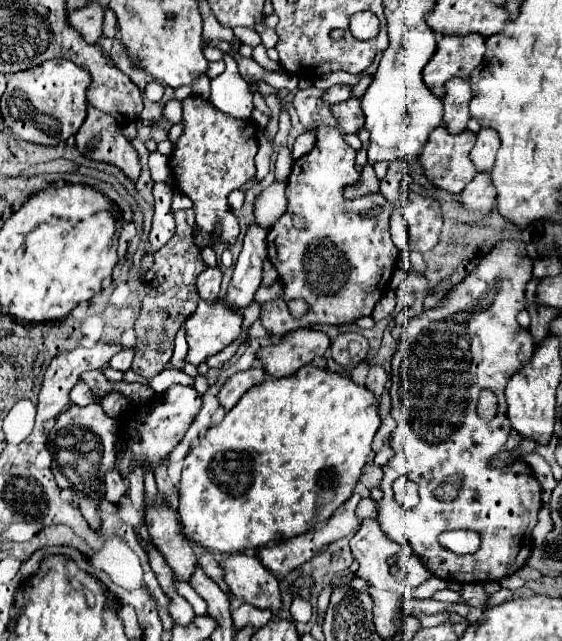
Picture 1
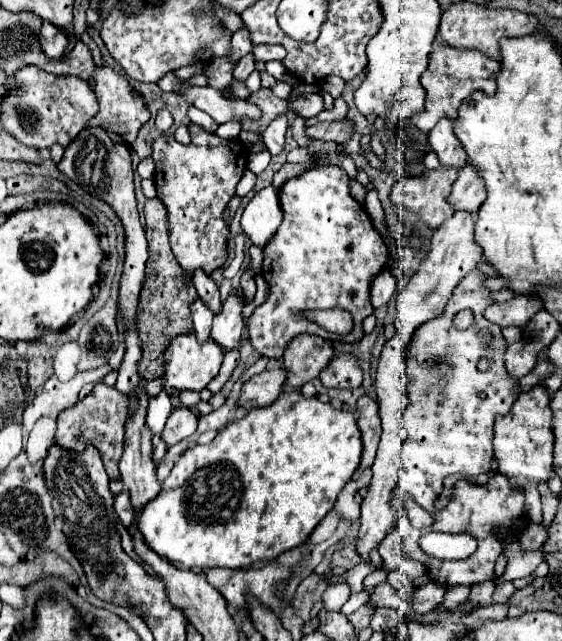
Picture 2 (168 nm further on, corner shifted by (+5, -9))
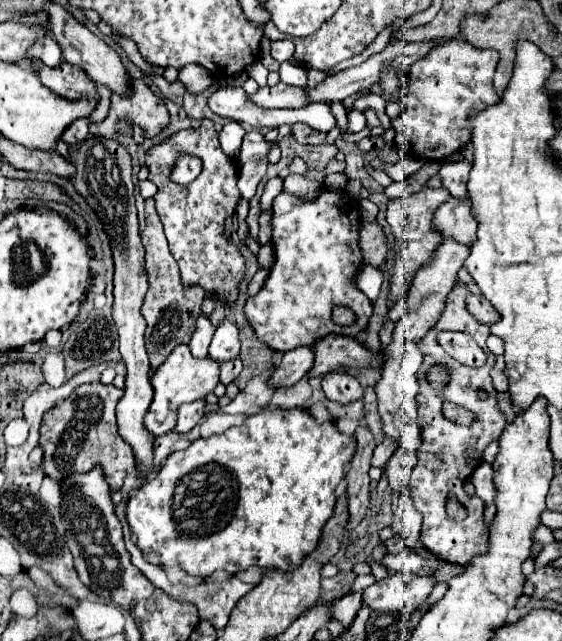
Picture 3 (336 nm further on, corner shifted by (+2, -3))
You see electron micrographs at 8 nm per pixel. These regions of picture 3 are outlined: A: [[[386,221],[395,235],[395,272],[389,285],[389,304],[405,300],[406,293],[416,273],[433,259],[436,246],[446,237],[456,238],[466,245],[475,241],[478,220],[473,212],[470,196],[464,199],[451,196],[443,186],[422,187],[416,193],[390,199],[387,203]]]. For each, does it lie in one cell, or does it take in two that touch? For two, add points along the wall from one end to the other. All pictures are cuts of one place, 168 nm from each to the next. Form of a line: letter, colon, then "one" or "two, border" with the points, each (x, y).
A: two, border (450, 196), (433, 213), (432, 221), (434, 227), (443, 237)

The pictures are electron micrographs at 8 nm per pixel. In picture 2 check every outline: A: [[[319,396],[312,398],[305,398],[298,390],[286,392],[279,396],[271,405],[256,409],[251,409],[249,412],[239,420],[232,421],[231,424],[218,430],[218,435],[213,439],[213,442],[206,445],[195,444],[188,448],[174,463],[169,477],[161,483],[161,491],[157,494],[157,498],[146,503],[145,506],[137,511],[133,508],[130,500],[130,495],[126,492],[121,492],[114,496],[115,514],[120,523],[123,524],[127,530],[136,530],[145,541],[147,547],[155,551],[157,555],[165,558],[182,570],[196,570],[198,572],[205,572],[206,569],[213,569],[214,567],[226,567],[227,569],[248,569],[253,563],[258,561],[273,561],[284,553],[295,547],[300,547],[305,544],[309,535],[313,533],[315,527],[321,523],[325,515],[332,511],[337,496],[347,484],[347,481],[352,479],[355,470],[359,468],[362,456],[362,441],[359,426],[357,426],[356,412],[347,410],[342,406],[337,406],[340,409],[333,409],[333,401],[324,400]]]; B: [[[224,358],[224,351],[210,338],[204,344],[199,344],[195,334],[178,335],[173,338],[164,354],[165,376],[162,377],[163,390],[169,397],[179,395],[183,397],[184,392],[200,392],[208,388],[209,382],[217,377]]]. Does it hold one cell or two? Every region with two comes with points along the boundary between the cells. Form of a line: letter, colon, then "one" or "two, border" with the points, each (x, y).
A: one
B: one

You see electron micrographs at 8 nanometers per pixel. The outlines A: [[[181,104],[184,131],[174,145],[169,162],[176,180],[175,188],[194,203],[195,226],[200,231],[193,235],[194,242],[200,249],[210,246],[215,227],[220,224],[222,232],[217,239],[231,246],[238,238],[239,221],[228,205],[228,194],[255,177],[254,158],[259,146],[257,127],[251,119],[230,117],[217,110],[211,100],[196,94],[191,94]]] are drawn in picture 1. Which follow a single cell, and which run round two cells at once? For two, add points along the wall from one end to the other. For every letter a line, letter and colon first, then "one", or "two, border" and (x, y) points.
A: one

